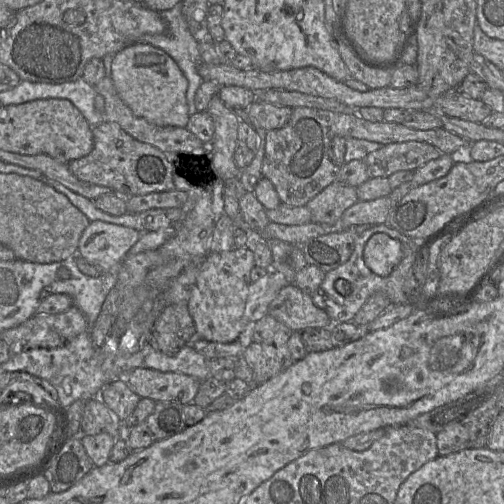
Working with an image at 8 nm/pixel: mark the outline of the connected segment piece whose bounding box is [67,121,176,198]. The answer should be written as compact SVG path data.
M104 121L93 126L92 133L94 143L92 151L67 164L69 170L79 180L110 188L114 194L123 198L176 189L170 155L136 140L116 123Z

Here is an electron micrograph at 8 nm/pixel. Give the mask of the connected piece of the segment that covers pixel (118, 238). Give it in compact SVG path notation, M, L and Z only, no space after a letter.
M99 220L91 221L79 239L77 255L83 256L88 262L97 267L101 274L117 274L118 279L120 264L139 238L140 232L133 228Z

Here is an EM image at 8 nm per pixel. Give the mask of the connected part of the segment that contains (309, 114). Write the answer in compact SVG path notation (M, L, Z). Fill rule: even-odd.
M295 107L284 127L267 131L262 175L274 185L281 203L290 206L305 206L325 187L337 181L341 167L329 157L331 140L335 136L352 137L377 142L382 145L418 141L431 144L442 154L459 156L466 152L470 142L445 128L415 130L401 123L370 122L357 113L345 114L311 107Z

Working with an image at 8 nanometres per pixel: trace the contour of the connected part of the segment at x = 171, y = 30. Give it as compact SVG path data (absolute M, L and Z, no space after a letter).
M181 1L173 8L159 13L166 24L166 31L162 34L141 36L138 42L162 49L176 62L188 80L186 100L188 113L192 115L196 112L195 95L203 81L197 71L200 63L198 43L189 31Z

